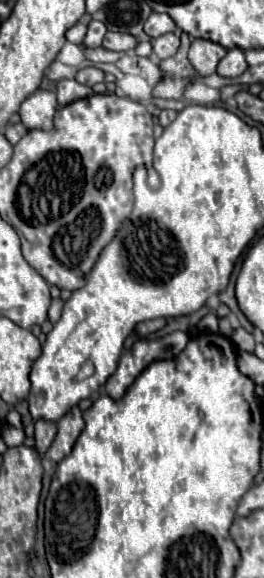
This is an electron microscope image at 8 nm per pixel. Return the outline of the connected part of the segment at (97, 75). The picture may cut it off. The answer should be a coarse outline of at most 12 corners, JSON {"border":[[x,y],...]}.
{"border":[[84,67],[74,77],[78,83],[96,85],[104,73],[96,67]]}

